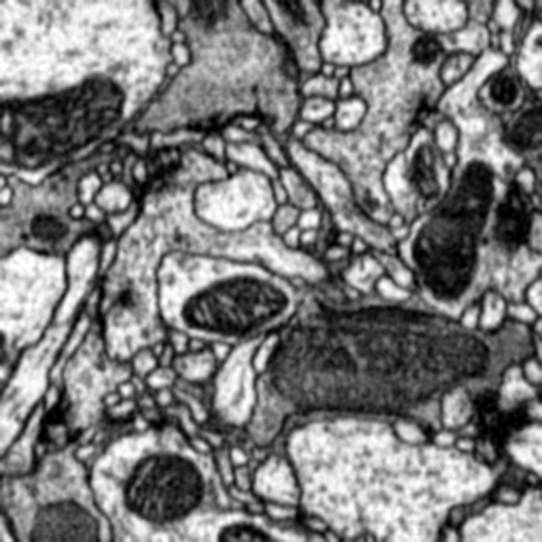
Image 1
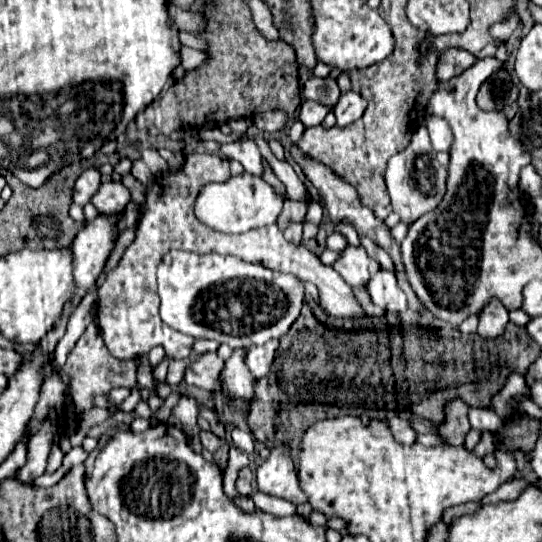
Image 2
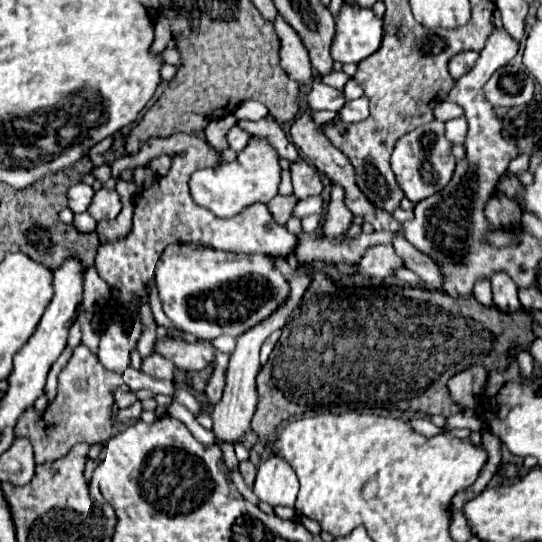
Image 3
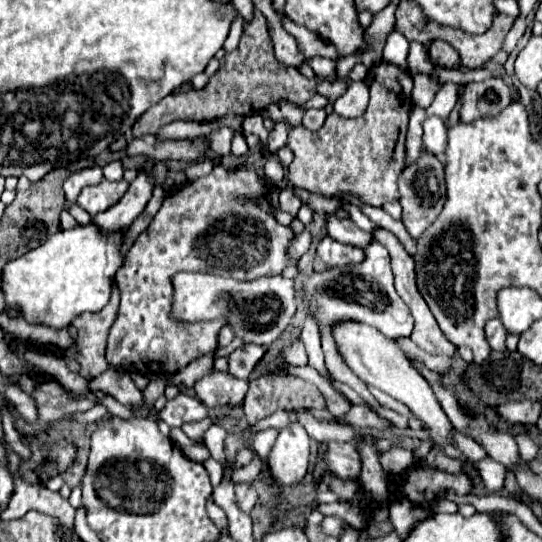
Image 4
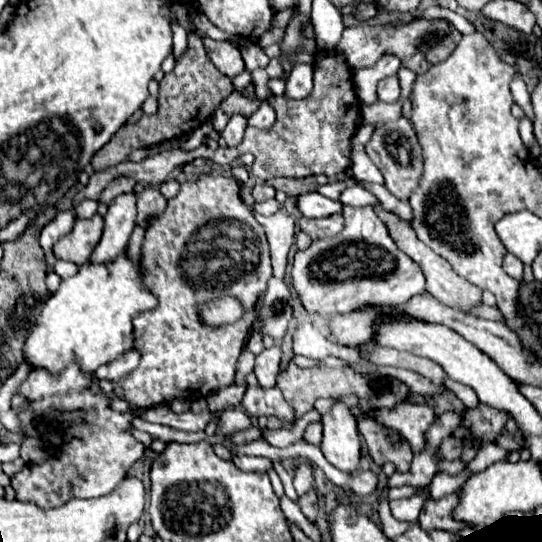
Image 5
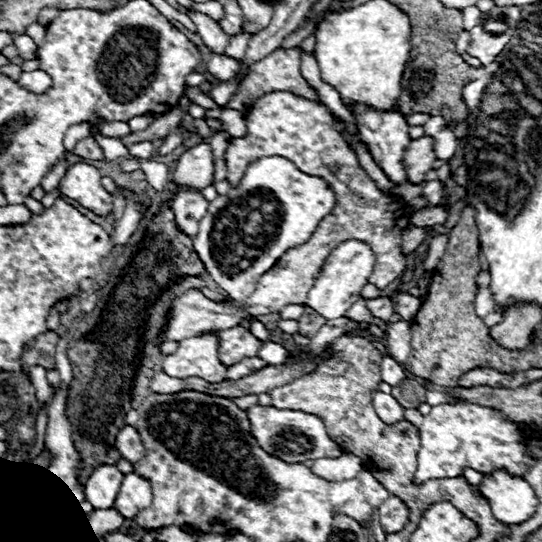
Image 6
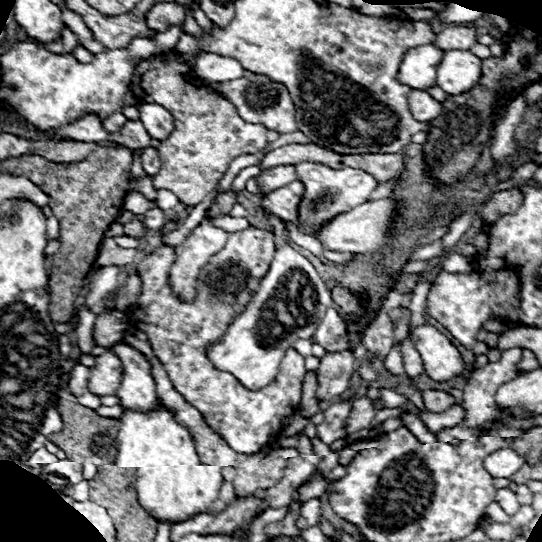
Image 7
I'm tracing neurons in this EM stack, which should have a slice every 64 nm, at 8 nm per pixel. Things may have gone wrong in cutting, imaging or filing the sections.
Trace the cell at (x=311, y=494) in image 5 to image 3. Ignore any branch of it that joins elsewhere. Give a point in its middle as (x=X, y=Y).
(x=247, y=470)

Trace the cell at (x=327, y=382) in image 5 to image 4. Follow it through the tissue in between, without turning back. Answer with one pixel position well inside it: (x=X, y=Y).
(x=266, y=395)

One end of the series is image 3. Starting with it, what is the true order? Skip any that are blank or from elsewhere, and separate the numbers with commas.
3, 1, 2, 6, 7, 4, 5

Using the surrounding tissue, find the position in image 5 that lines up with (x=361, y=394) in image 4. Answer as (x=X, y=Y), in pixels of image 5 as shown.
(x=390, y=363)

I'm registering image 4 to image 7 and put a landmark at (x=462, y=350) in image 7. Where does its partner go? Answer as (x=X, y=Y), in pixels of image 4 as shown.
(x=301, y=481)

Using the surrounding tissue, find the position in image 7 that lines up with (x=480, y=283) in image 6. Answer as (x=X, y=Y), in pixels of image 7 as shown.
(x=47, y=248)

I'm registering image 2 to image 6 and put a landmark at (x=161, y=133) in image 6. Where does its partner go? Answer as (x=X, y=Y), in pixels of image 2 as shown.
(x=197, y=424)

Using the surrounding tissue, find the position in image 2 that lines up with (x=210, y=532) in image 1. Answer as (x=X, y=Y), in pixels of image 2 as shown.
(x=210, y=532)

